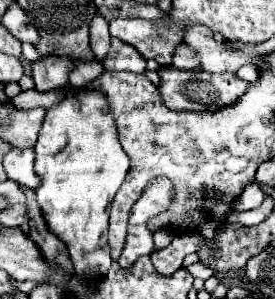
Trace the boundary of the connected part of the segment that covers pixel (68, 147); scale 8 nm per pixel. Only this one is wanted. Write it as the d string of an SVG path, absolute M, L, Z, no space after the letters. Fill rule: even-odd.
M71 90L63 102L49 108L35 144L35 172L39 176L39 190L35 190L37 204L49 230L61 238L67 246L75 274L85 280L95 280L107 274L111 266L107 226L109 226L109 204L113 202L119 186L129 172L129 158L119 144L115 120L109 112L107 98L95 90Z

